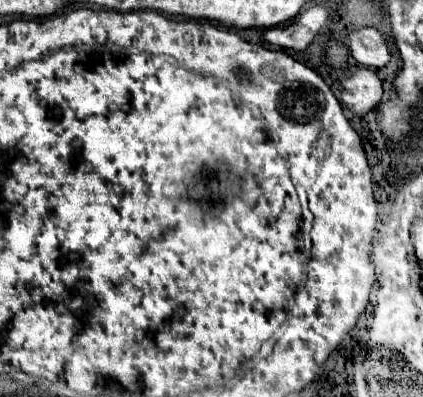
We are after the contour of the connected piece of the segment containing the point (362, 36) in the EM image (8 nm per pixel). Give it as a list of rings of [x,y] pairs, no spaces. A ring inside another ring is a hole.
[[[362,28],[342,36],[344,46],[350,50],[352,58],[368,68],[382,68],[390,62],[388,46],[376,28]]]

